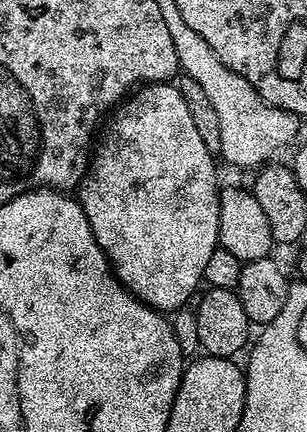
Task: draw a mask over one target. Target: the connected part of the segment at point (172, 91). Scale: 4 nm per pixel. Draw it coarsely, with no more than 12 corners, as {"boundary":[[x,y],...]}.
{"boundary":[[140,86],[79,200],[113,276],[169,315],[219,247],[215,157]]}

